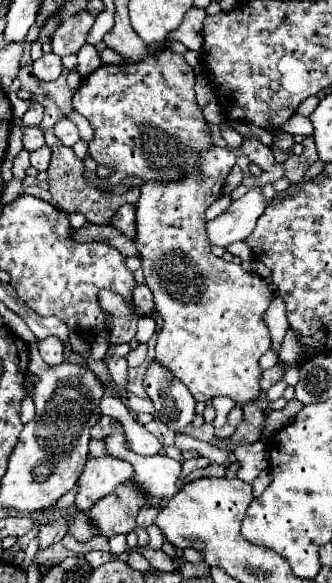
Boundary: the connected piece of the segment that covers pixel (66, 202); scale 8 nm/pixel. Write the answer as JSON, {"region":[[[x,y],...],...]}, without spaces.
{"region":[[[52,128],[44,130],[44,136],[46,136],[46,144],[52,148],[52,162],[50,162],[50,168],[48,168],[50,194],[58,202],[58,206],[60,206],[62,212],[66,212],[66,214],[82,212],[88,218],[88,222],[92,222],[92,224],[110,224],[110,218],[116,214],[116,210],[120,206],[124,206],[124,204],[136,204],[138,202],[140,188],[136,188],[136,186],[130,188],[128,192],[116,194],[116,196],[106,194],[106,190],[98,188],[98,186],[90,186],[88,180],[86,180],[84,162],[74,154],[74,150],[62,146],[62,142],[58,142],[58,138],[56,138],[56,134],[54,134]]]}

